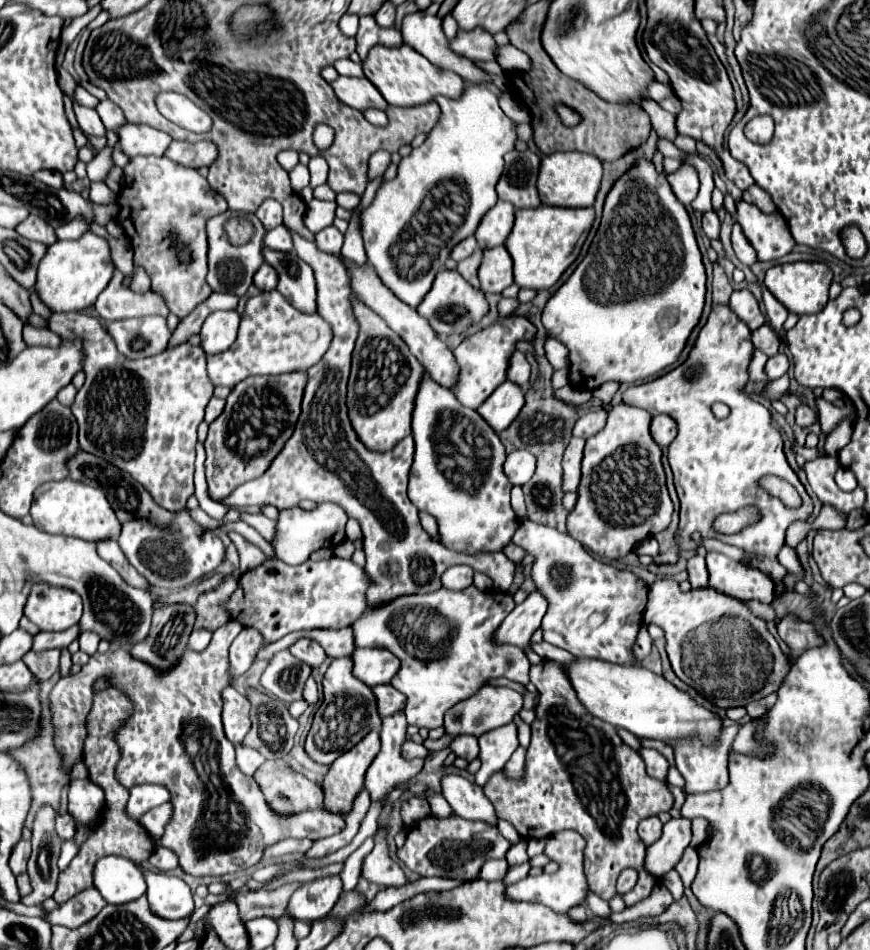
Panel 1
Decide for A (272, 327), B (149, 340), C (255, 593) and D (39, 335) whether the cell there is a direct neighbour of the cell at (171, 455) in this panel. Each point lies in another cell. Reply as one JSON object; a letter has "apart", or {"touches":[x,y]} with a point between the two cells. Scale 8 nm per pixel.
{"A":{"touches":[211,381]},"B":{"touches":[124,355]},"C":"apart","D":{"touches":[54,332]}}

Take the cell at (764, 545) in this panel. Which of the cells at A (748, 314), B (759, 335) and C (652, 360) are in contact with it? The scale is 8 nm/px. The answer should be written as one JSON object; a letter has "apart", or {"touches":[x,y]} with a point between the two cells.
{"A":{"touches":[739,317]},"B":{"touches":[751,340]},"C":{"touches":[646,379]}}

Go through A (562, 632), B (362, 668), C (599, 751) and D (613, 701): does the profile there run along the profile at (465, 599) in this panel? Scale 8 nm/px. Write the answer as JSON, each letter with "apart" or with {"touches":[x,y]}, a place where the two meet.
{"A":"apart","B":{"touches":[388,651]},"C":{"touches":[528,674]},"D":"apart"}

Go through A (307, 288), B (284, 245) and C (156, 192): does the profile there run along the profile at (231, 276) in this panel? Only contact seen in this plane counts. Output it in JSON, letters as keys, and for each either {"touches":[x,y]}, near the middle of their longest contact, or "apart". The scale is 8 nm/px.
{"A":{"touches":[262,254]},"B":{"touches":[262,239]},"C":{"touches":[207,248]}}

